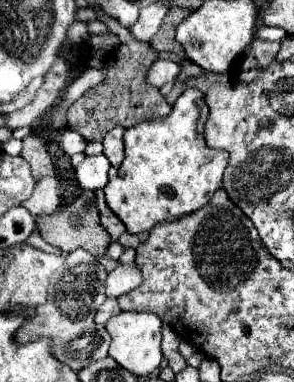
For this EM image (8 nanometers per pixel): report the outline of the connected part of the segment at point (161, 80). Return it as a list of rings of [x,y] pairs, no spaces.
[[[155,60],[147,72],[147,84],[161,88],[167,82],[173,82],[179,74],[179,64],[171,62],[171,60]]]

